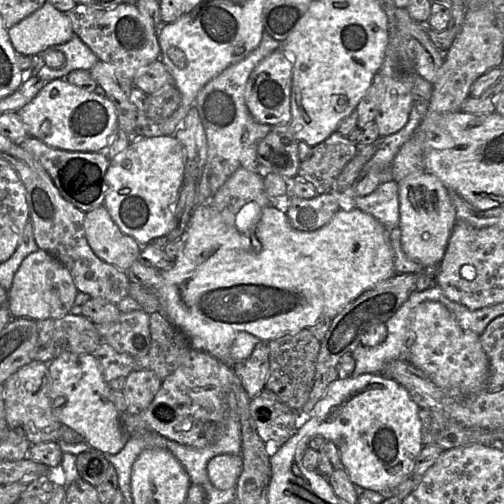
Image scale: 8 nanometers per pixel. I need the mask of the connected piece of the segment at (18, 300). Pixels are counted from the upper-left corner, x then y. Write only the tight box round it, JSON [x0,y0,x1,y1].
[7,248,77,321]

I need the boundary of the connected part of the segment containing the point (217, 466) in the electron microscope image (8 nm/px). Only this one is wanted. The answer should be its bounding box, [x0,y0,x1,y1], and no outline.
[207,454,243,490]

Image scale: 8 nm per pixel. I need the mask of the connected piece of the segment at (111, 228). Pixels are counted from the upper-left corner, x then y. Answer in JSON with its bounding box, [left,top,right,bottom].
[84,204,140,272]

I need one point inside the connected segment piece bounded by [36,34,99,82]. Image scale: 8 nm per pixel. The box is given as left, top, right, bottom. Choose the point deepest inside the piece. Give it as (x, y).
(78, 55)

